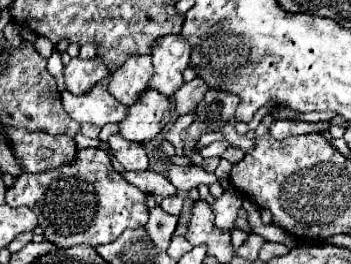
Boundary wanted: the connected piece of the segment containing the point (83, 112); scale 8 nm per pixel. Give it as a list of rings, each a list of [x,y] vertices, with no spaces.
[[[108,79],[96,83],[88,93],[82,97],[74,97],[68,91],[62,91],[62,105],[66,113],[78,123],[92,123],[104,127],[106,123],[118,123],[126,117],[126,107],[120,105],[106,89]]]

